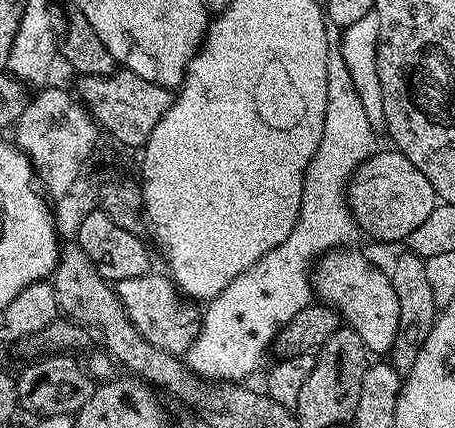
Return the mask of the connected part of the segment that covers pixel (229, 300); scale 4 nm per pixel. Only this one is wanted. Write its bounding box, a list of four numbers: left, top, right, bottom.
[185,24,378,382]

